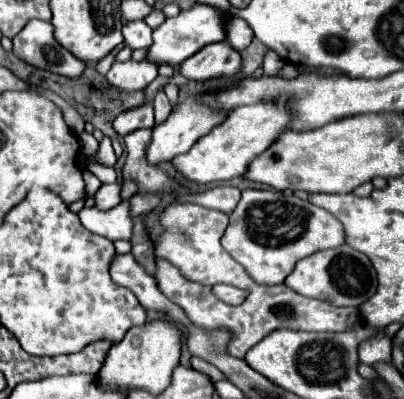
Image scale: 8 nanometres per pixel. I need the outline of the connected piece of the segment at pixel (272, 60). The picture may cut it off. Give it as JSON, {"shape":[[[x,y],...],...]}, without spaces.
{"shape":[[[268,50],[266,58],[264,58],[264,64],[262,64],[264,74],[266,74],[266,76],[276,76],[278,70],[282,68],[282,64],[284,64],[284,62],[276,56],[276,52],[274,52],[274,50]]]}

